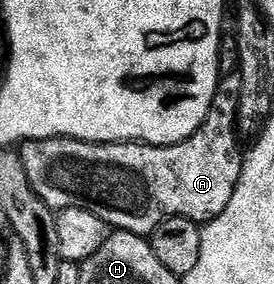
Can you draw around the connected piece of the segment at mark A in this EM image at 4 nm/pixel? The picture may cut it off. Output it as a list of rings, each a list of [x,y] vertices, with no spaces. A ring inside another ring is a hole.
[[[226,73],[217,83],[217,95],[213,97],[213,107],[209,109],[205,122],[186,142],[176,142],[174,146],[147,146],[143,142],[81,142],[77,138],[21,142],[19,153],[23,172],[27,172],[27,180],[31,180],[35,192],[50,210],[60,212],[67,208],[83,208],[95,212],[95,216],[113,230],[149,236],[168,218],[186,218],[198,224],[208,224],[220,216],[227,204],[231,204],[231,196],[239,184],[243,165],[242,139],[237,128],[240,91],[240,73]]]

